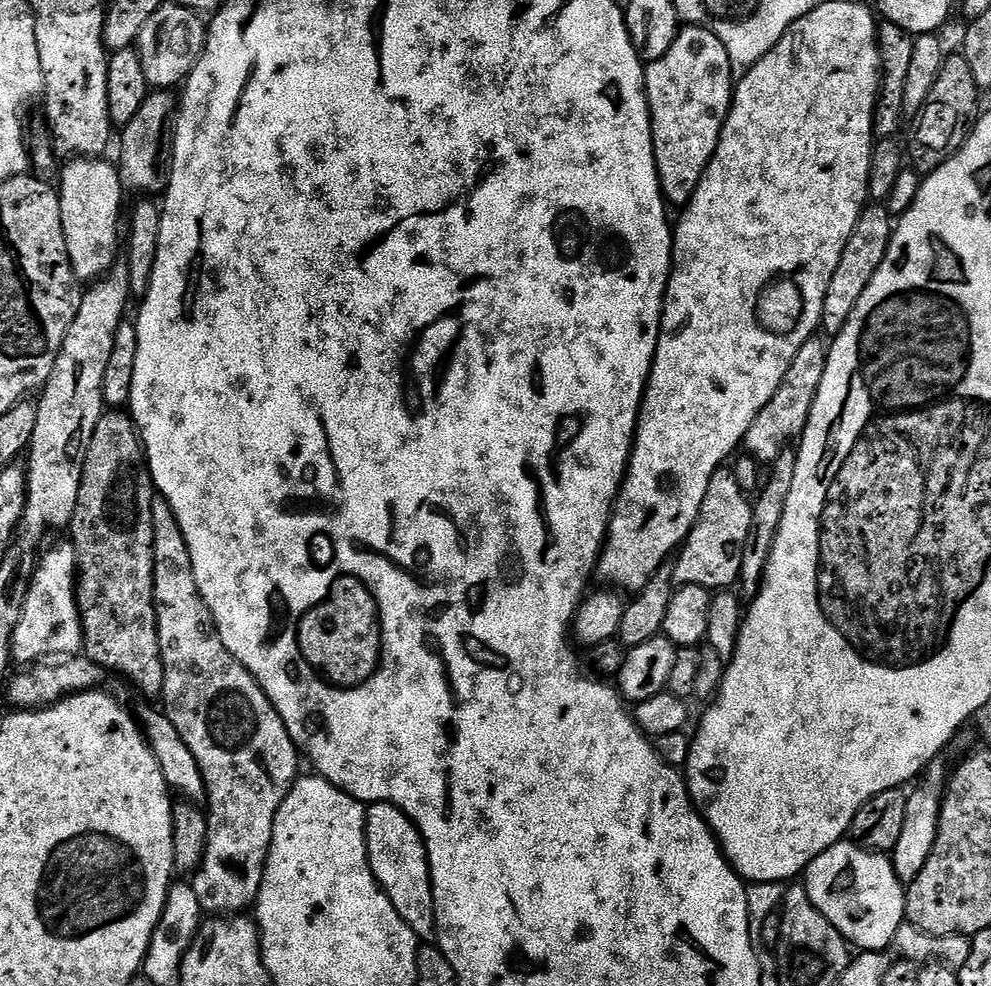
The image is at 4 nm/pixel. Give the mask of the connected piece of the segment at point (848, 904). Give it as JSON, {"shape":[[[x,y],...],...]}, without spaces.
{"shape":[[[851,842],[830,846],[802,876],[810,902],[837,928],[853,949],[884,952],[893,947],[898,930],[906,922],[904,893],[906,886],[894,874],[891,859],[883,852],[867,852]]]}

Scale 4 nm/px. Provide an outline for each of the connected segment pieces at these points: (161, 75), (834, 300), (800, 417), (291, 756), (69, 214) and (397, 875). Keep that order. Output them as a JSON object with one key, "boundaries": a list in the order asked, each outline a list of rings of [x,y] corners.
{"boundaries":[[[[166,2],[142,26],[134,45],[142,58],[142,70],[146,70],[146,82],[152,90],[172,90],[183,85],[192,72],[198,58],[204,53],[208,41],[209,25],[205,17],[182,2]]],[[[869,203],[860,213],[858,226],[854,226],[854,234],[850,234],[850,242],[846,242],[846,250],[842,250],[842,262],[838,262],[838,270],[834,270],[834,278],[830,278],[830,290],[826,294],[826,302],[822,302],[820,328],[825,332],[823,333],[825,337],[836,337],[846,326],[850,314],[854,314],[854,306],[858,306],[858,298],[862,298],[862,290],[870,286],[870,278],[878,274],[878,266],[882,266],[882,258],[886,258],[886,250],[892,241],[893,227],[894,217],[883,203]]],[[[823,339],[808,340],[794,354],[794,362],[790,362],[790,370],[786,370],[786,378],[782,378],[782,386],[774,390],[774,398],[758,410],[758,418],[750,422],[750,430],[744,436],[742,445],[747,455],[761,462],[771,462],[780,457],[791,442],[799,441],[804,435],[804,427],[810,418],[810,410],[814,406],[814,398],[818,394],[818,386],[822,386],[822,374],[826,374],[829,345]]],[[[159,494],[152,500],[152,517],[154,518],[154,607],[156,608],[156,621],[158,622],[158,646],[162,652],[162,670],[164,671],[164,690],[162,693],[164,704],[162,704],[162,710],[170,718],[170,722],[174,722],[178,734],[182,734],[182,742],[186,742],[186,746],[190,746],[190,754],[194,754],[194,759],[198,762],[198,770],[202,770],[202,778],[206,786],[206,805],[208,804],[208,808],[206,807],[208,818],[206,854],[202,858],[200,868],[191,877],[190,883],[194,894],[198,894],[198,902],[205,913],[244,914],[255,905],[260,893],[262,878],[268,861],[270,842],[274,834],[274,818],[297,779],[296,767],[299,766],[301,757],[298,755],[296,743],[290,738],[278,710],[274,710],[270,698],[266,698],[259,682],[252,677],[251,672],[244,669],[242,662],[238,662],[238,658],[234,658],[234,654],[230,654],[226,650],[226,646],[216,629],[214,618],[198,590],[198,582],[194,582],[194,566],[190,562],[190,550],[186,546],[186,538],[182,538],[178,518],[174,518],[174,510],[170,510],[170,502],[166,502],[163,496]]],[[[72,158],[65,164],[68,165],[65,168],[63,165],[58,172],[58,191],[62,206],[62,234],[66,234],[66,254],[70,254],[70,266],[77,280],[95,282],[112,271],[117,261],[116,247],[122,244],[120,207],[124,204],[126,189],[120,180],[119,167],[113,161],[111,164],[108,158]]],[[[390,803],[369,805],[365,811],[365,836],[368,861],[380,887],[390,898],[399,917],[414,930],[417,939],[431,941],[435,937],[436,911],[428,852],[416,824]]]]}

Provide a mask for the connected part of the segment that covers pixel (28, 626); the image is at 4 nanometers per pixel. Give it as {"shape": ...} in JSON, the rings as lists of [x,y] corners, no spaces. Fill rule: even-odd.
{"shape":[[[71,542],[56,544],[39,557],[36,572],[28,583],[28,593],[12,635],[13,661],[35,666],[53,658],[72,658],[84,647],[84,627],[76,601],[76,548]]]}

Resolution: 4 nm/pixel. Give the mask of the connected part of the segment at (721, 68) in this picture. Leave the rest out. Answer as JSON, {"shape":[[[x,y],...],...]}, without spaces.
{"shape":[[[689,24],[681,27],[674,38],[674,46],[644,70],[644,93],[648,95],[648,113],[652,115],[652,145],[660,187],[669,205],[683,206],[690,202],[698,182],[704,176],[710,158],[720,141],[728,112],[732,108],[734,77],[726,46],[711,27]]]}

